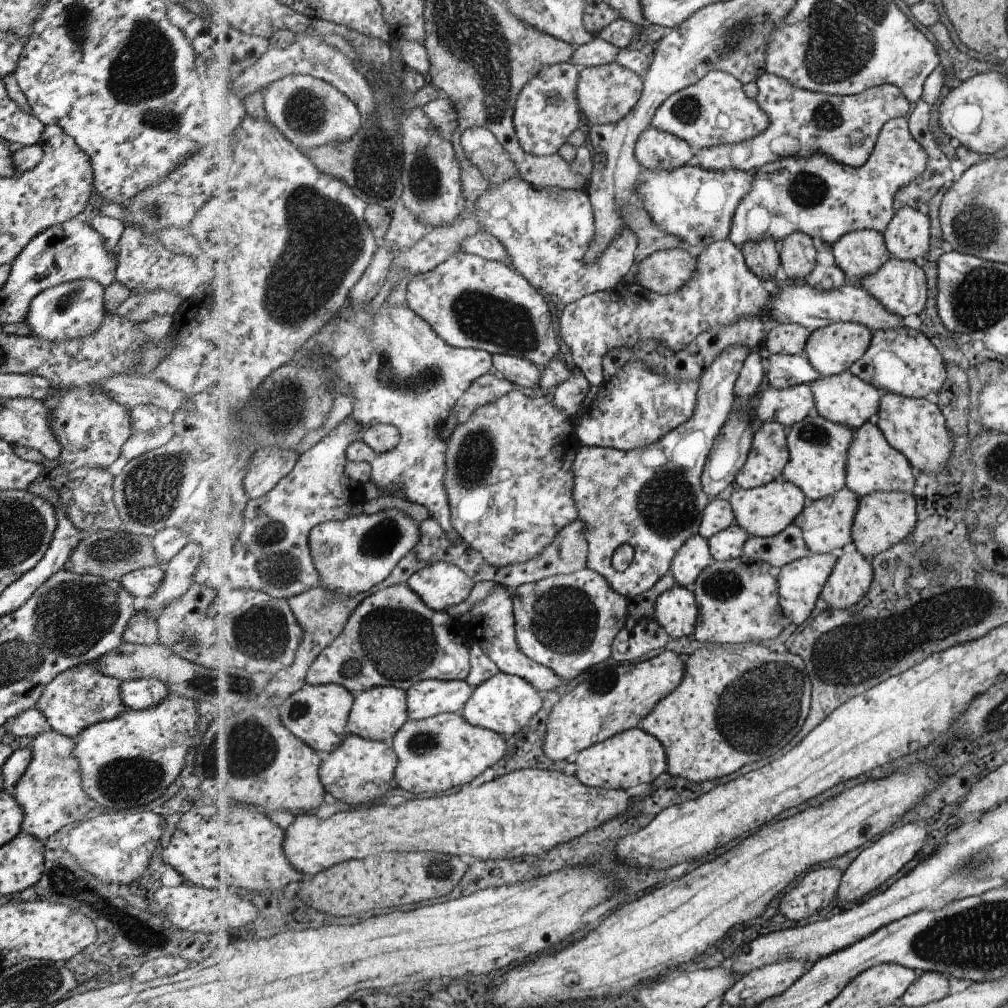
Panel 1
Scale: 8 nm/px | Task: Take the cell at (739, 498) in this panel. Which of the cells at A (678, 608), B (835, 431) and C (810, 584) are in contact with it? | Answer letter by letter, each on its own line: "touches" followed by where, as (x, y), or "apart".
A: apart
B: touches (796, 485)
C: apart

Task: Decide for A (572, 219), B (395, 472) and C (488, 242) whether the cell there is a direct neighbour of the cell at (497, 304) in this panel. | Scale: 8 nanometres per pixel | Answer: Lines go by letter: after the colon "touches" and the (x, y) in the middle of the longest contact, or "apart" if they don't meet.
A: touches (526, 279)
B: touches (442, 337)
C: touches (487, 259)

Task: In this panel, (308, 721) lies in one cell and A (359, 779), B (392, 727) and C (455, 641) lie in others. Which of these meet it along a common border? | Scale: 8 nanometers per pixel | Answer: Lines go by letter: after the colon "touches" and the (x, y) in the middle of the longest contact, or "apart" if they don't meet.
A: touches (340, 745)
B: touches (350, 713)
C: touches (334, 683)

